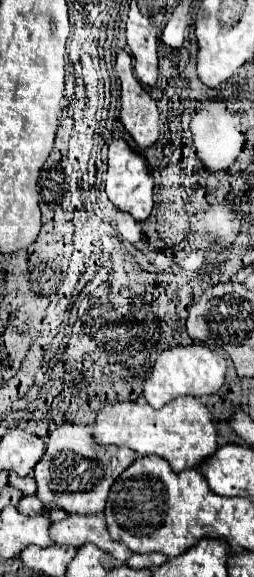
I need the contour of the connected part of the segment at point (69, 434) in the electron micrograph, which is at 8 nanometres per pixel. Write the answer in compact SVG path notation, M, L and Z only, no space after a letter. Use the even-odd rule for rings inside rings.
M63 424L49 438L45 438L47 452L43 460L35 466L35 480L39 484L37 498L43 504L61 506L67 512L77 514L99 514L105 508L109 488L127 470L137 454L131 448L115 448L115 446L97 446L93 442L91 426L75 426Z

